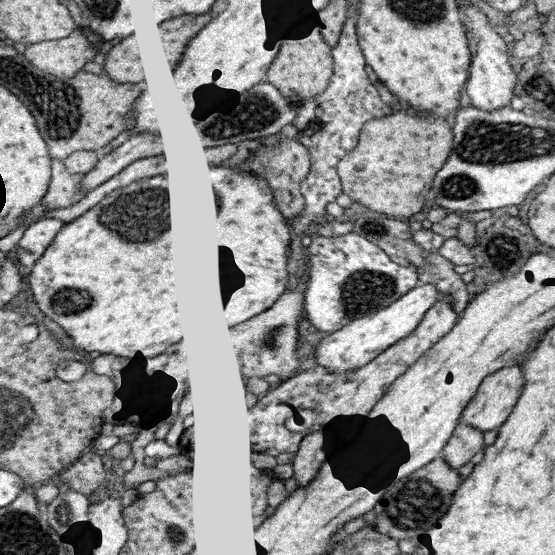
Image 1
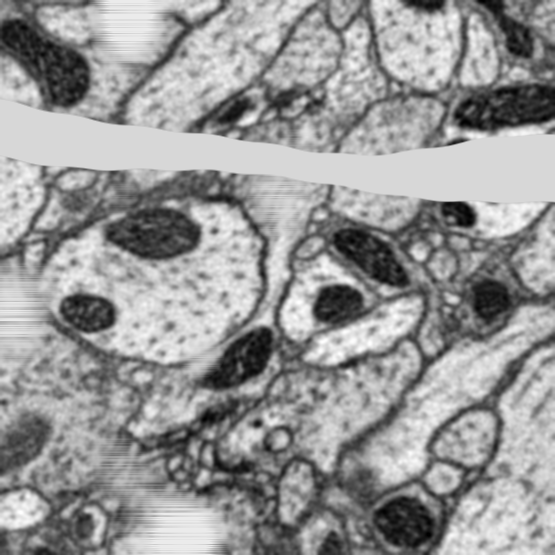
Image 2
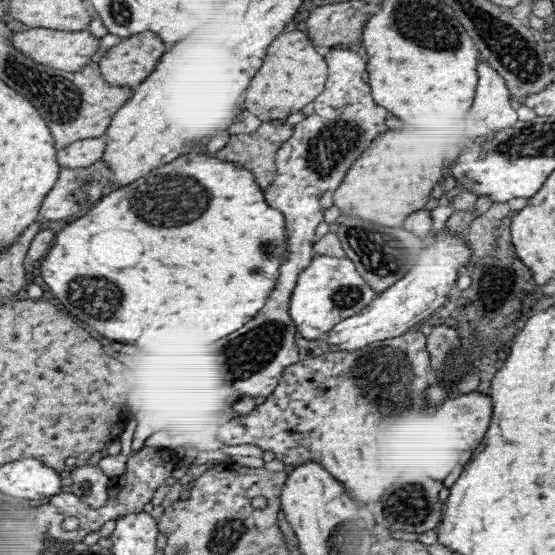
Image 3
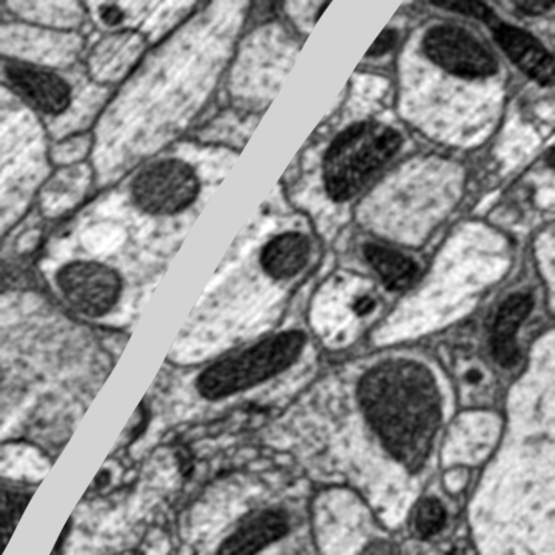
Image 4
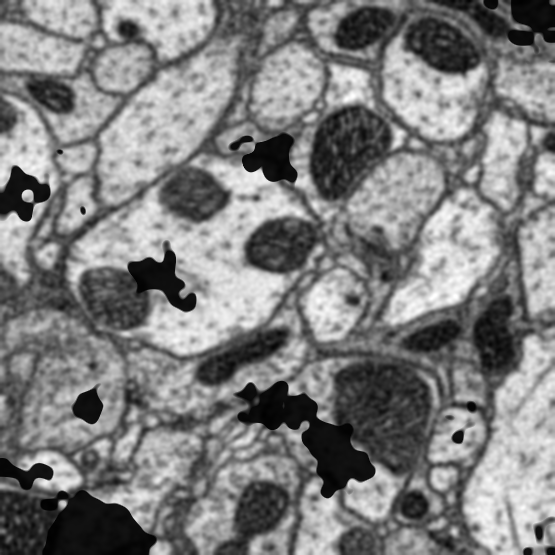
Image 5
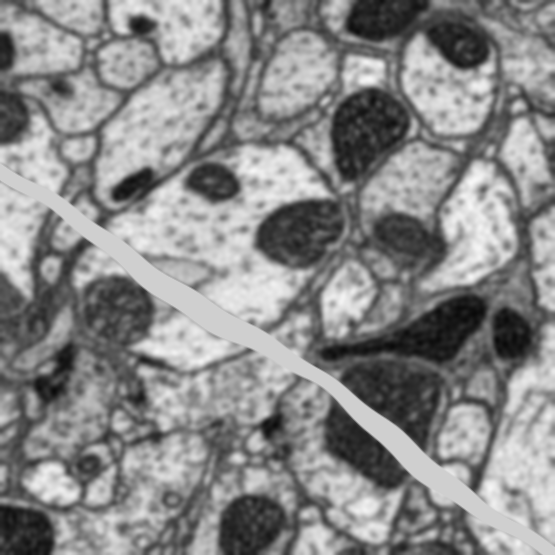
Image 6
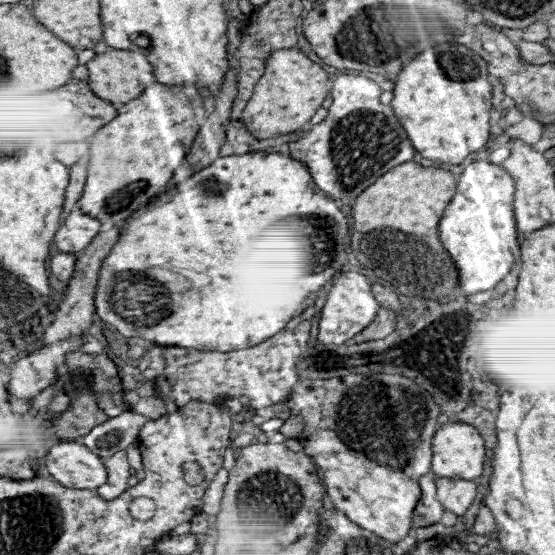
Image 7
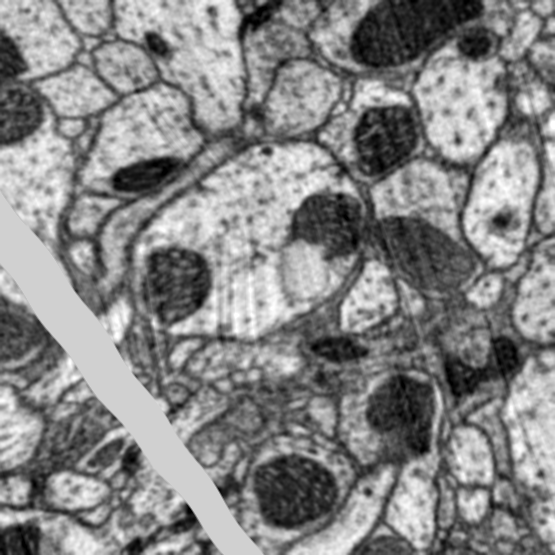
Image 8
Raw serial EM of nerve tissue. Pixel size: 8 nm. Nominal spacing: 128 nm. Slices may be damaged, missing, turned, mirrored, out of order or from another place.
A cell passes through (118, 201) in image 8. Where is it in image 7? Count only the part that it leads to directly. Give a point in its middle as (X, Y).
(80, 229)

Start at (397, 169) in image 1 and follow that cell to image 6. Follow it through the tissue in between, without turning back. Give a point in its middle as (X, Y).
(400, 206)

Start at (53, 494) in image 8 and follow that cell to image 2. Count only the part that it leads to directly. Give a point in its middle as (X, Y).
(21, 510)

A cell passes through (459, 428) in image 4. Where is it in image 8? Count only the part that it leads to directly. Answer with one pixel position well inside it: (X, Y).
(469, 456)

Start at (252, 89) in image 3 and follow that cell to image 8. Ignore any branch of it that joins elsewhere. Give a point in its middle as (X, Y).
(306, 94)

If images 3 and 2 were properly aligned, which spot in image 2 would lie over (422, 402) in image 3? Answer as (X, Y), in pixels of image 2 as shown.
(420, 419)

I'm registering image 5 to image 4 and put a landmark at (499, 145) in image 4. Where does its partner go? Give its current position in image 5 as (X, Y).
(475, 130)

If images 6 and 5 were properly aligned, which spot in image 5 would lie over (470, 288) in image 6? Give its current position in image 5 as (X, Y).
(458, 305)

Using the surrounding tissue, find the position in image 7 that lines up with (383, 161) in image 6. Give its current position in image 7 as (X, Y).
(370, 179)

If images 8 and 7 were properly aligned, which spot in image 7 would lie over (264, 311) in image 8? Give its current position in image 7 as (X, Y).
(245, 325)

